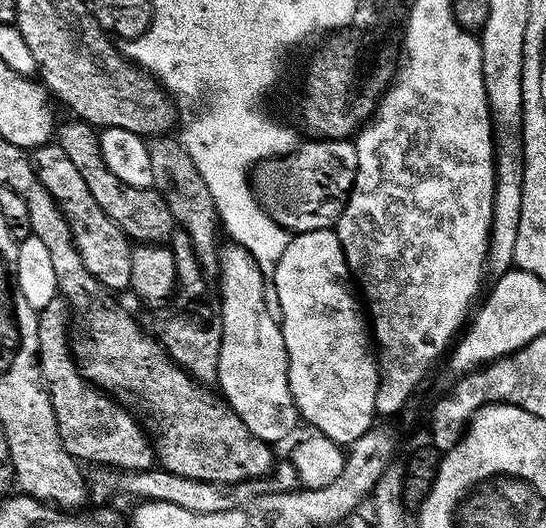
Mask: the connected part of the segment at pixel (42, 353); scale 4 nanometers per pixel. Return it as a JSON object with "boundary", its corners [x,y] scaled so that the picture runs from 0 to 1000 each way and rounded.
{"boundary":[[[117,568],[95,570],[86,574],[86,581],[73,585],[68,617],[68,686],[75,697],[82,739],[90,742],[112,837],[121,854],[139,866],[143,875],[172,873],[172,883],[198,884],[207,892],[282,886],[284,860],[260,799],[242,797],[236,792],[238,777],[220,758],[209,756],[176,729],[163,727],[141,697],[130,667],[130,587]]]}

